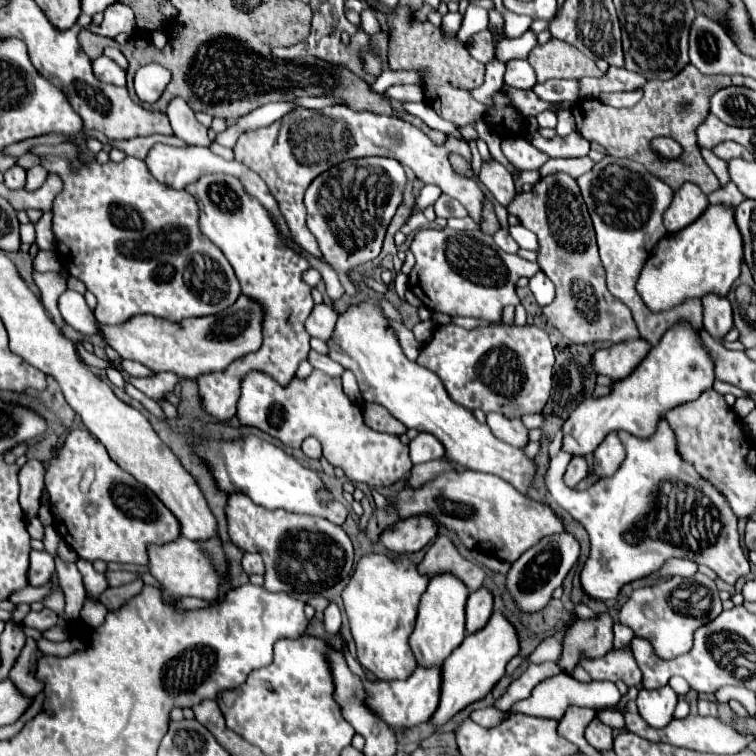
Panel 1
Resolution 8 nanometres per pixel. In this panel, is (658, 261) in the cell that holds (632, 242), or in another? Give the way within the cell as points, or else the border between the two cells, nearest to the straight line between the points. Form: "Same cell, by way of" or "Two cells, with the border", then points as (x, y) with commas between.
Two cells, with the border (667, 234), (652, 249), (648, 260), (640, 271), (640, 276), (635, 284), (635, 288), (640, 296)

